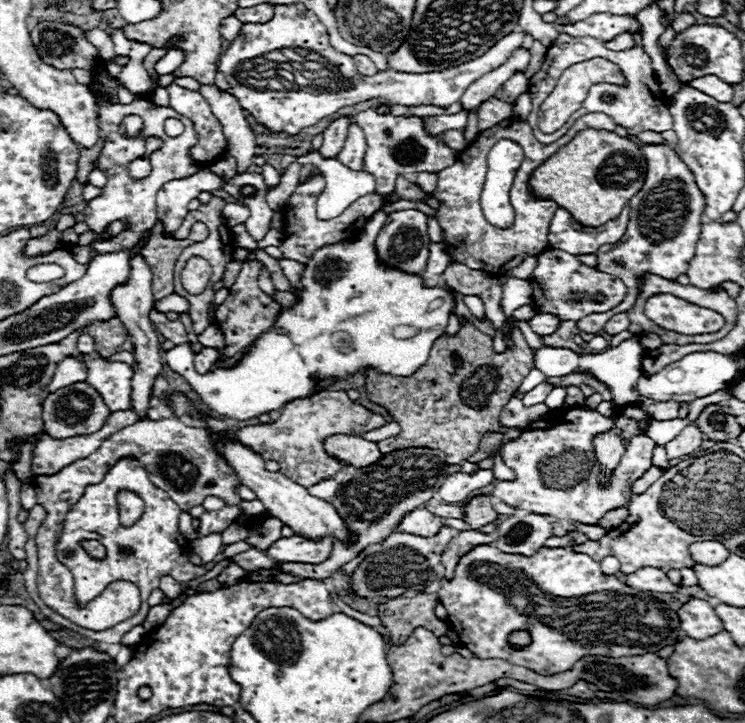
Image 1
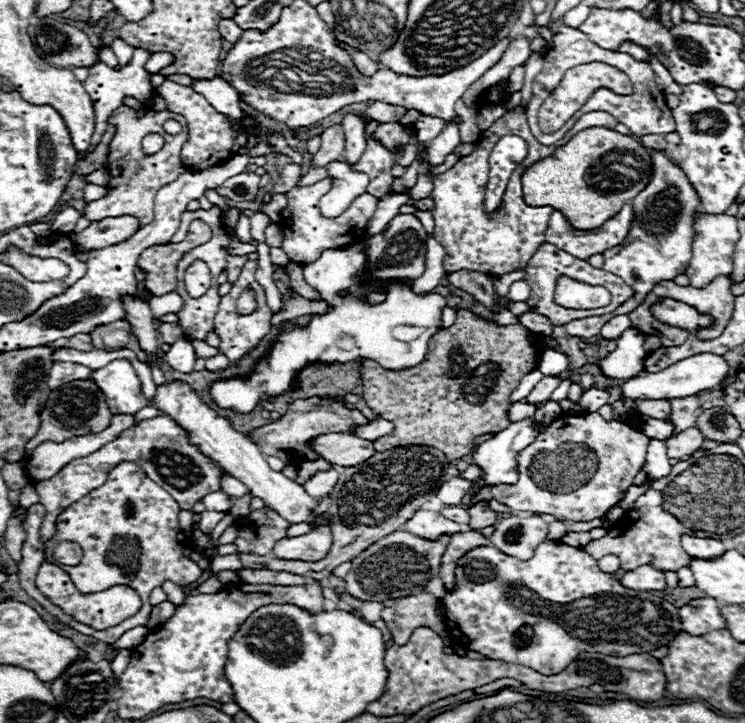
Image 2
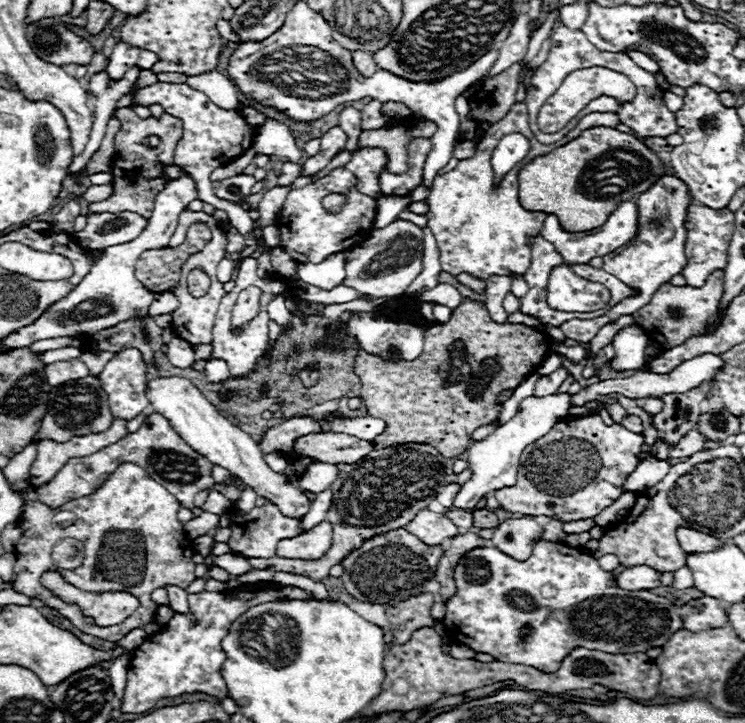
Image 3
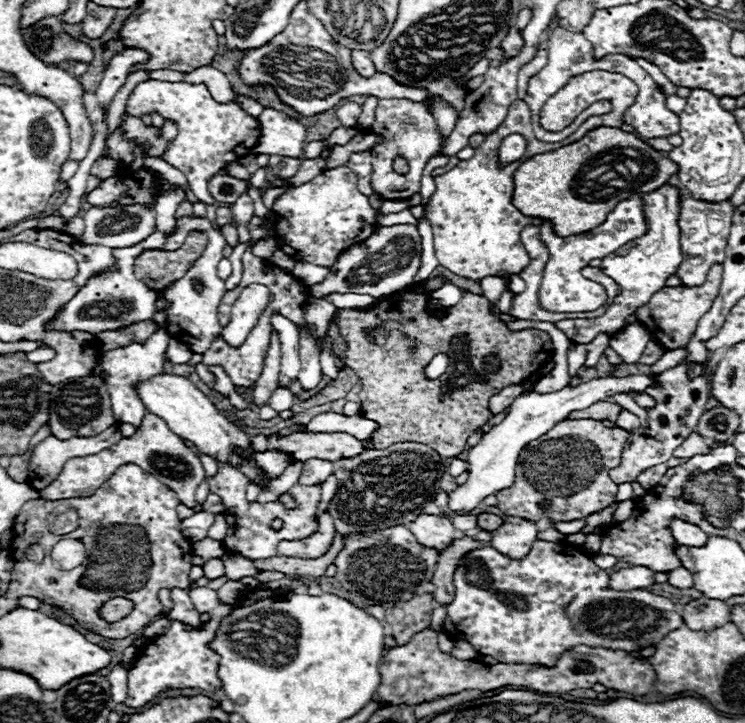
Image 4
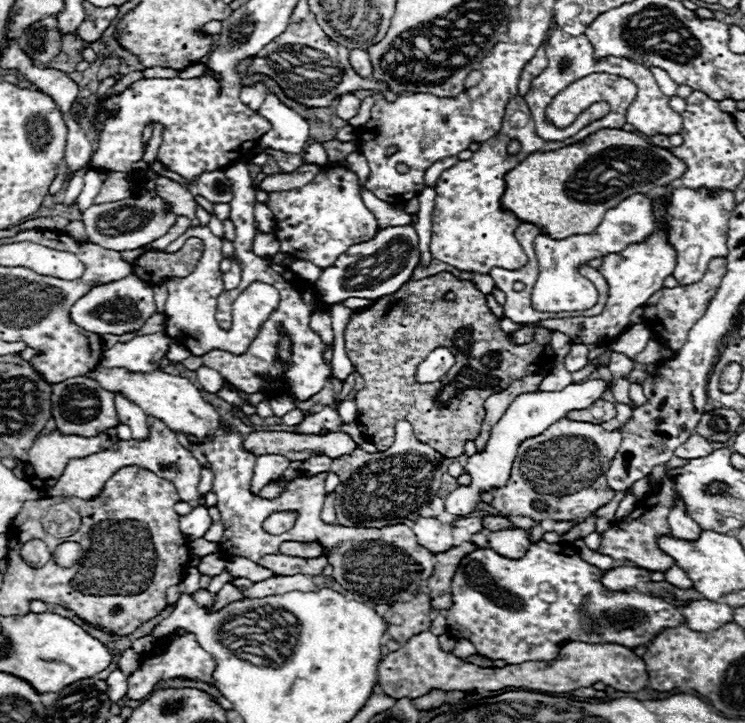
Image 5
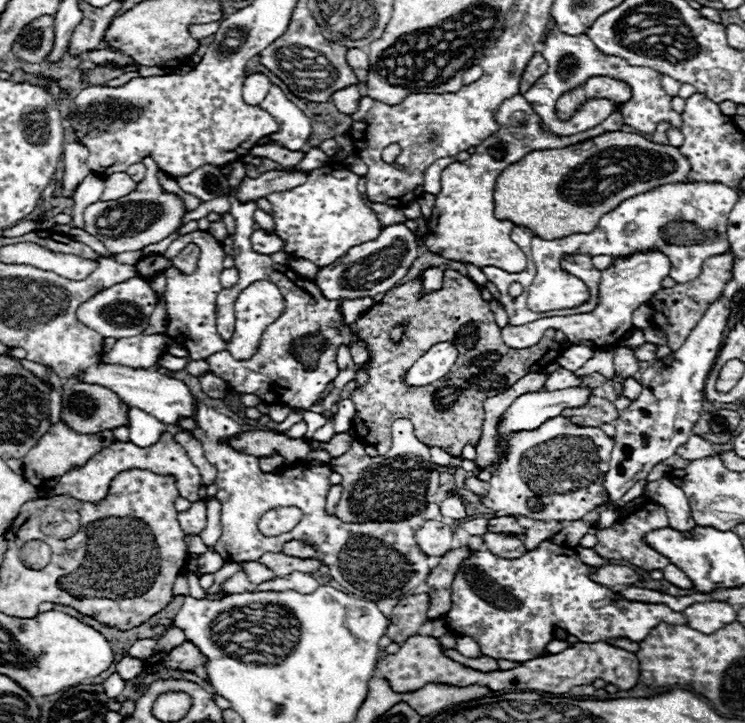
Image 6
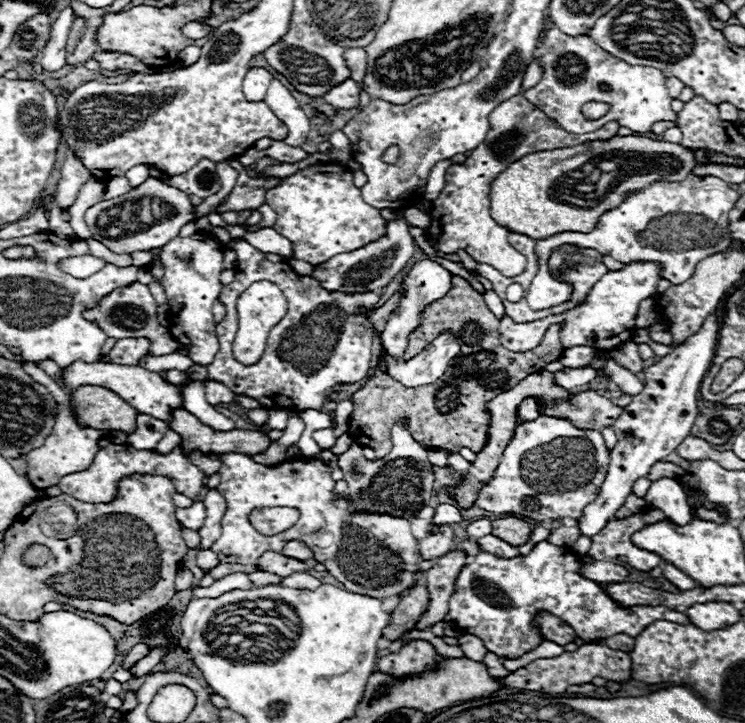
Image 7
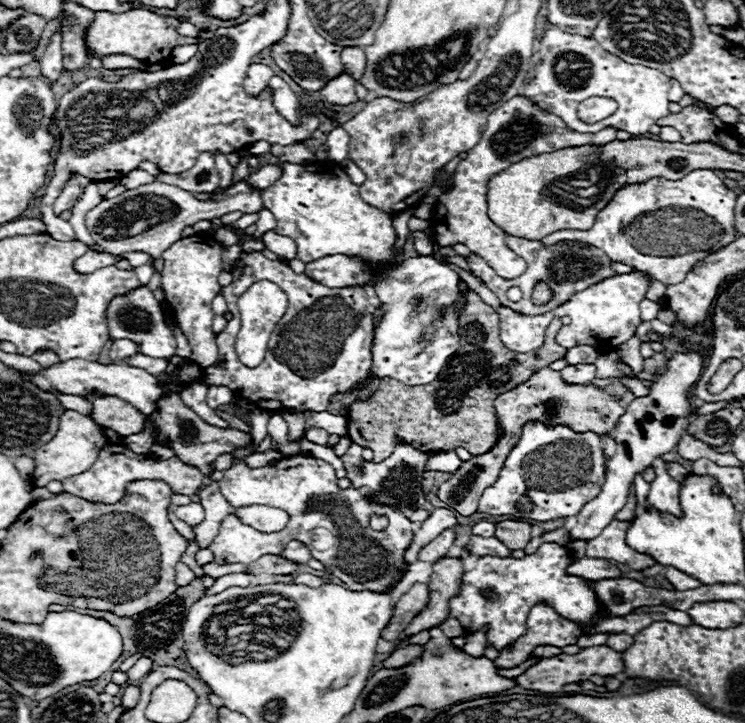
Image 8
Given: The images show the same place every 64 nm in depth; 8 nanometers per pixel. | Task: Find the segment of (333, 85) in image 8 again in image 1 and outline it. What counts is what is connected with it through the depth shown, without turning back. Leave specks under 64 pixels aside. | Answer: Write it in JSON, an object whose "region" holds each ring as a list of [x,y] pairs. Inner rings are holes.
{"region":[[[350,122],[348,136],[346,136],[346,142],[344,142],[344,148],[342,148],[338,160],[342,164],[348,164],[348,168],[362,170],[362,162],[364,162],[362,156],[364,154],[366,154],[366,138],[364,138],[364,132],[362,132],[362,128],[356,122]]]}

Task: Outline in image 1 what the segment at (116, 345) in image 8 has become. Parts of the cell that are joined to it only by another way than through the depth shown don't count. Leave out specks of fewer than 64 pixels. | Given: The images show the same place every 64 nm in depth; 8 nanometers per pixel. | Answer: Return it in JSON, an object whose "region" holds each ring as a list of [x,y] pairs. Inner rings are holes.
{"region":[[[96,352],[86,354],[88,384],[92,384],[112,412],[132,410],[132,368],[126,362],[104,362]]]}

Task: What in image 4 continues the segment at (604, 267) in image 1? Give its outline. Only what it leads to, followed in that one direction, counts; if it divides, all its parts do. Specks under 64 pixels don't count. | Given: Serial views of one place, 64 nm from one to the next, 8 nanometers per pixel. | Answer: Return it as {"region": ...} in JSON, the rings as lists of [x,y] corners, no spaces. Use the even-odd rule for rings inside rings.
{"region":[[[664,184],[662,188],[644,194],[644,214],[648,220],[648,232],[644,238],[628,242],[624,248],[620,248],[614,254],[608,254],[602,258],[600,268],[608,272],[610,278],[616,280],[620,286],[620,294],[614,298],[614,302],[606,308],[606,312],[598,318],[574,318],[574,320],[562,320],[556,322],[554,326],[560,328],[572,342],[578,344],[588,344],[592,342],[598,334],[616,334],[626,326],[626,318],[634,314],[640,306],[644,306],[654,292],[664,288],[664,282],[668,276],[676,274],[680,262],[682,262],[682,252],[680,252],[680,228],[678,228],[678,196],[680,190]]]}

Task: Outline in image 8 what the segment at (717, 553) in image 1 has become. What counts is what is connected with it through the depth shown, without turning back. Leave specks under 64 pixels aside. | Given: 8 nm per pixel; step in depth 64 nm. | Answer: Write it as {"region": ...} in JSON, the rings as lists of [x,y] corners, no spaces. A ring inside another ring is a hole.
{"region":[[[656,458],[652,462],[656,478],[650,482],[650,494],[648,502],[654,508],[660,508],[662,512],[676,512],[676,516],[682,516],[680,506],[678,506],[678,494],[680,494],[680,484],[668,474],[666,462],[662,458]]]}

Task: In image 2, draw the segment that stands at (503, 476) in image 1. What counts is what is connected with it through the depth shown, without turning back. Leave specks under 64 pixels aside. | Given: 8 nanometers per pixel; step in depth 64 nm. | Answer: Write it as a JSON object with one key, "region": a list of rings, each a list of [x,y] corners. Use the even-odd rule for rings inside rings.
{"region":[[[544,400],[544,402],[536,402],[534,404],[538,410],[532,418],[526,418],[526,420],[520,420],[520,422],[510,422],[508,428],[504,428],[502,432],[496,432],[490,440],[478,444],[474,450],[472,450],[472,464],[480,466],[482,468],[482,474],[480,478],[474,480],[474,488],[470,488],[466,492],[466,496],[460,500],[462,506],[470,506],[472,504],[472,496],[476,494],[476,490],[484,488],[484,486],[498,486],[498,484],[516,484],[518,480],[518,468],[516,468],[516,454],[520,450],[524,450],[528,444],[532,444],[536,440],[536,436],[540,434],[542,426],[548,426],[554,418],[558,418],[562,414],[562,408],[560,408],[560,402],[552,402],[552,400]]]}

